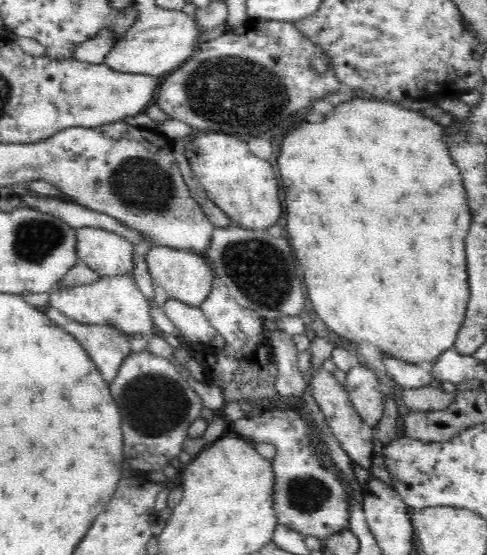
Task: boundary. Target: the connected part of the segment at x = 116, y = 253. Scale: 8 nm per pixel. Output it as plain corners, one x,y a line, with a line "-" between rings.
83,227
74,230
74,254
100,277
118,274
134,277
135,247
121,235
100,228

